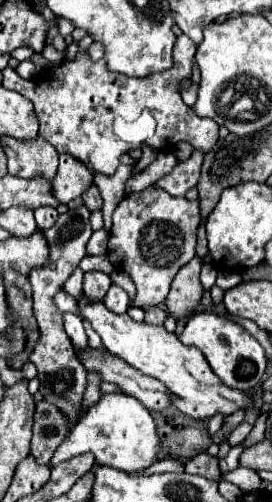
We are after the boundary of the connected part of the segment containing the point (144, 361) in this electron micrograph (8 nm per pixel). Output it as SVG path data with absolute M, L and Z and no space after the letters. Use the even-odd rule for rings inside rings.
M81 293L77 297L77 307L79 307L81 317L85 321L89 321L91 327L99 333L99 337L101 337L103 345L109 349L109 353L121 357L123 361L127 361L131 367L135 367L143 375L155 377L161 383L165 383L169 393L175 397L173 405L181 413L195 417L195 419L209 419L215 413L231 415L239 407L247 409L251 405L251 399L243 391L231 389L231 387L223 385L219 381L219 377L215 377L215 373L209 369L209 365L207 365L203 353L199 353L199 349L185 347L179 341L179 337L175 333L169 333L163 325L137 323L127 313L123 313L123 315L111 313L101 301L87 299L85 293Z

